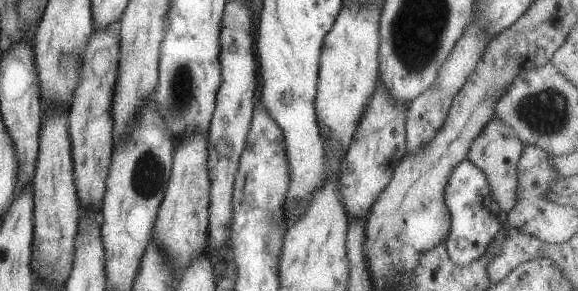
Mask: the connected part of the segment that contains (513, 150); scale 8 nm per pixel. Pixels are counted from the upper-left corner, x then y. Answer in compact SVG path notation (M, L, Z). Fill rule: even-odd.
M491 118L480 130L478 136L472 140L466 154L465 160L472 162L474 166L478 166L478 170L484 172L484 176L488 178L488 184L490 184L492 198L496 198L496 202L506 213L514 206L518 178L518 168L516 166L522 150L523 145L516 138L514 130L508 128L504 122L500 122L498 118Z

